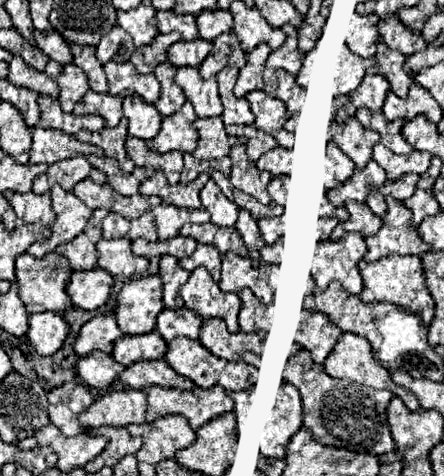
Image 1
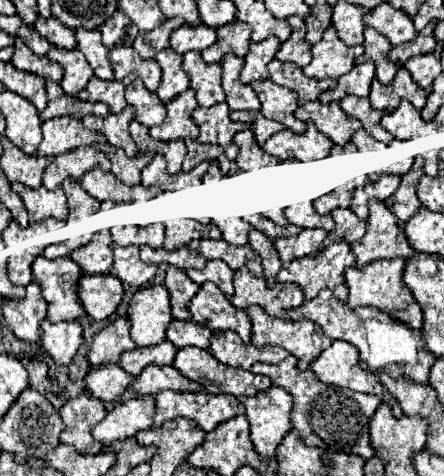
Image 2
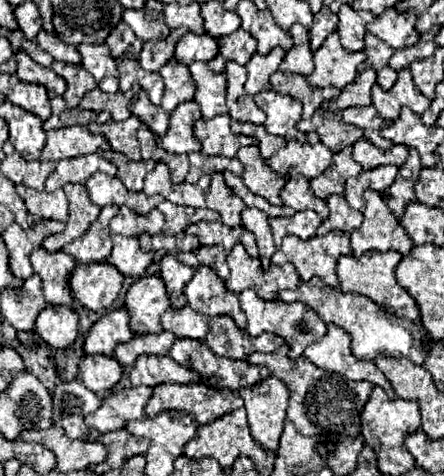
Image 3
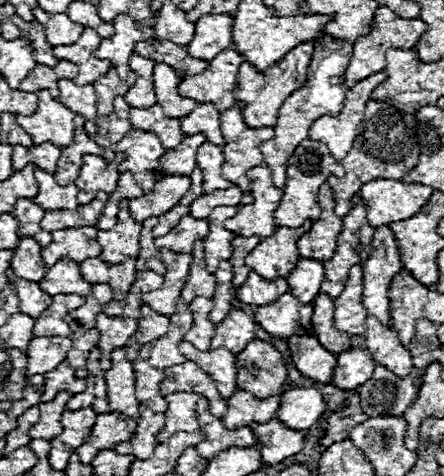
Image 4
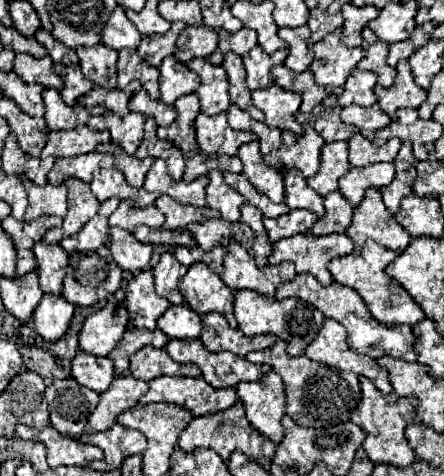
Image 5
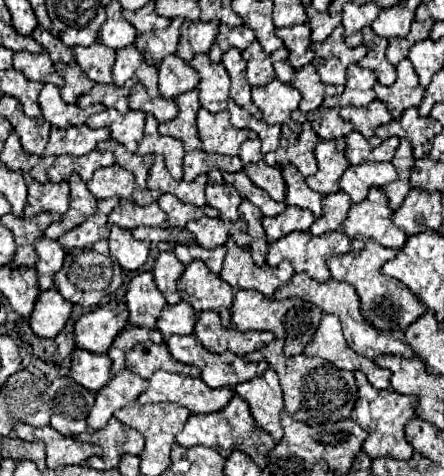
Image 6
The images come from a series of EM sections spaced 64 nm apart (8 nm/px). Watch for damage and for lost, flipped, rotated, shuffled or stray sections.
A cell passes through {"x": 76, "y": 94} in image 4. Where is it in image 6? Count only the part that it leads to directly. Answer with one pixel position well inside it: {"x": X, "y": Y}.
{"x": 359, "y": 92}

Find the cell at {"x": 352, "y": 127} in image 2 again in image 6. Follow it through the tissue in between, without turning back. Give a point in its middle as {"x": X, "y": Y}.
{"x": 326, "y": 123}

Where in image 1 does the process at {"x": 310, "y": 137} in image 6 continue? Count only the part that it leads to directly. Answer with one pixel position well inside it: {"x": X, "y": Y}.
{"x": 334, "y": 167}

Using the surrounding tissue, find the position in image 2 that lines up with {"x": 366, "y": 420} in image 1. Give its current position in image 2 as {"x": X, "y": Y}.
{"x": 353, "y": 428}

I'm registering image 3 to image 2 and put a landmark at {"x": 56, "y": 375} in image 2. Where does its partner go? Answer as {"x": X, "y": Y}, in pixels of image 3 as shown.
{"x": 53, "y": 362}

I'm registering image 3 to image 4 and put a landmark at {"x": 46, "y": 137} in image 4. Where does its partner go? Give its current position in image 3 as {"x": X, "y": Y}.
{"x": 318, "y": 59}

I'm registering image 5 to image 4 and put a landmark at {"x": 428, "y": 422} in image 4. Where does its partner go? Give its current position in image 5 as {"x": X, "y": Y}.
{"x": 45, "y": 450}

